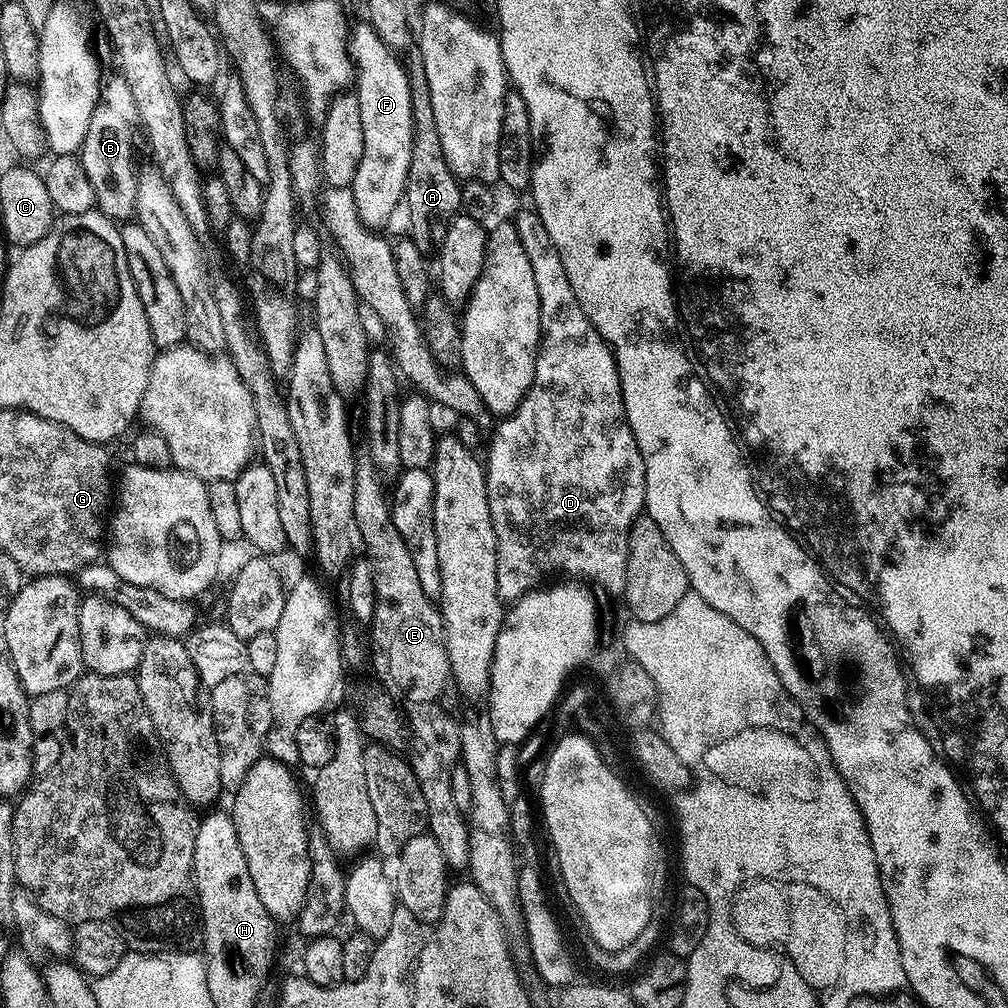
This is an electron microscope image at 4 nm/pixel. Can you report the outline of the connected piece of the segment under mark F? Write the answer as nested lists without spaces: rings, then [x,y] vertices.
[[[367,22],[361,24],[353,23],[348,33],[348,54],[352,57],[352,67],[354,69],[354,91],[358,102],[360,103],[360,113],[362,114],[362,162],[358,162],[358,174],[354,174],[354,182],[352,183],[352,193],[354,194],[354,202],[358,206],[361,218],[365,224],[369,226],[380,226],[376,224],[384,224],[388,220],[388,216],[392,216],[396,212],[396,207],[401,207],[404,198],[404,187],[408,184],[408,167],[410,166],[410,158],[412,157],[412,103],[410,102],[410,86],[408,85],[408,74],[405,65],[402,63],[393,49],[386,46],[386,42],[382,40],[372,29],[372,25]]]

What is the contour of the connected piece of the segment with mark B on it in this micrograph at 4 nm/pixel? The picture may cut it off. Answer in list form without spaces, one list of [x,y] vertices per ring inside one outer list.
[[[117,86],[117,88],[110,89],[109,92],[107,89],[103,93],[102,100],[103,102],[97,104],[94,114],[90,118],[90,126],[86,130],[86,138],[84,144],[80,147],[78,159],[82,170],[86,172],[87,178],[92,183],[95,207],[109,220],[124,222],[131,217],[128,216],[131,212],[133,215],[136,208],[136,193],[138,191],[138,183],[136,184],[136,132],[138,136],[138,117],[134,98],[126,87]]]

